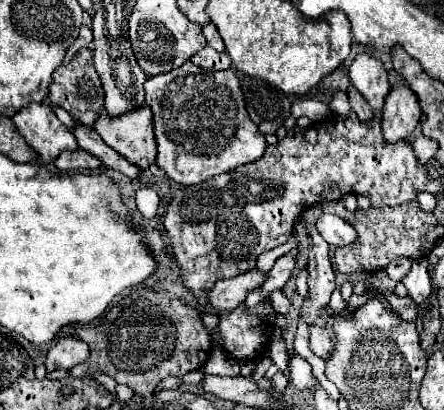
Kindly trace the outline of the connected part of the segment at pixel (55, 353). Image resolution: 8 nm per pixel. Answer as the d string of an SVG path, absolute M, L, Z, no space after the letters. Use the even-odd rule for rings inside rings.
M61 336L47 352L45 366L49 372L57 368L71 370L73 366L85 362L87 358L89 358L89 346L83 340L79 340L77 336Z

